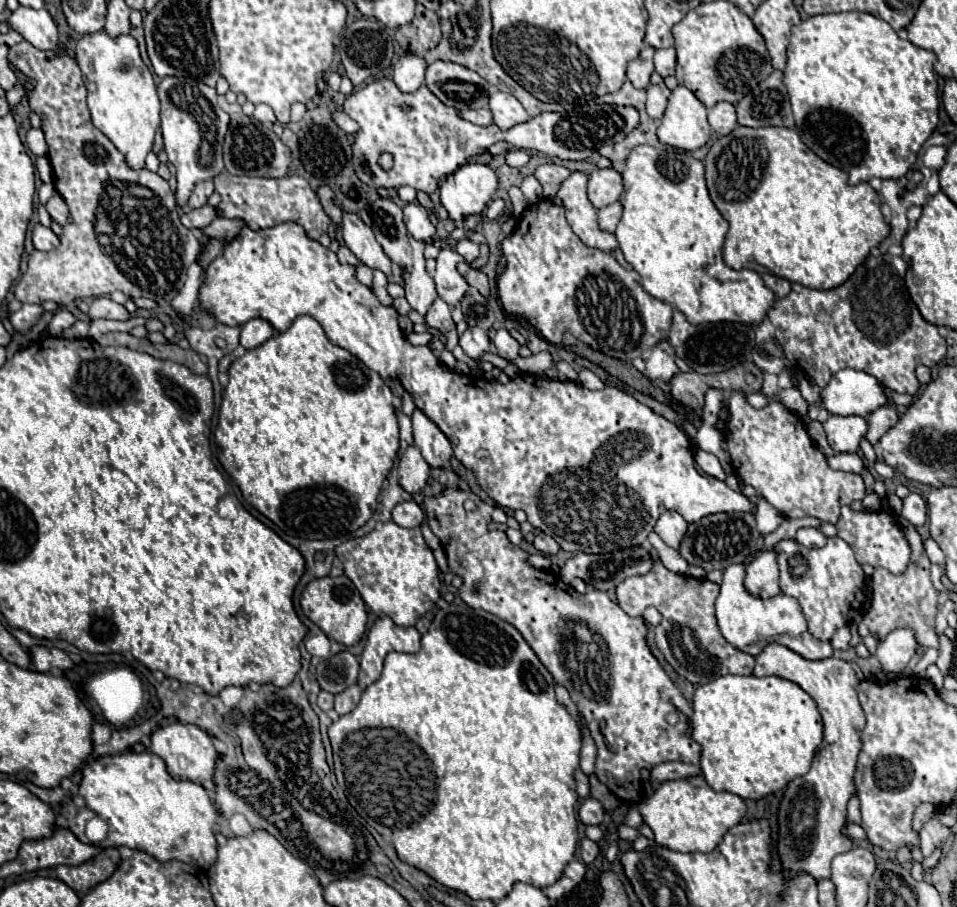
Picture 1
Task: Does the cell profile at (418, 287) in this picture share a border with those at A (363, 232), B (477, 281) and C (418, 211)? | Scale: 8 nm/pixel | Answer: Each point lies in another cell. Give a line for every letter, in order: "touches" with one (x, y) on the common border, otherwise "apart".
A: touches (377, 240)
B: apart
C: touches (409, 231)

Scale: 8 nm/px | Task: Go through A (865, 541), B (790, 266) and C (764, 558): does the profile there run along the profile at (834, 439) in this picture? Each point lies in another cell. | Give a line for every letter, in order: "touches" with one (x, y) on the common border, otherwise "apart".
A: apart
B: apart
C: apart

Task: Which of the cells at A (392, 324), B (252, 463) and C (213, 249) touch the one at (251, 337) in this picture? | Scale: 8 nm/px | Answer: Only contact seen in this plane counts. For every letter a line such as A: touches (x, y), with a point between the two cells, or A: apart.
A: touches (262, 319)
B: touches (261, 343)
C: apart

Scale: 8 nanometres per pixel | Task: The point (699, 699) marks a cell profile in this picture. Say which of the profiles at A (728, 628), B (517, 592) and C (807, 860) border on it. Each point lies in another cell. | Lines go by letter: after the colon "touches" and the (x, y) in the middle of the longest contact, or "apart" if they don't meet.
A: apart
B: touches (692, 734)
C: touches (818, 711)

